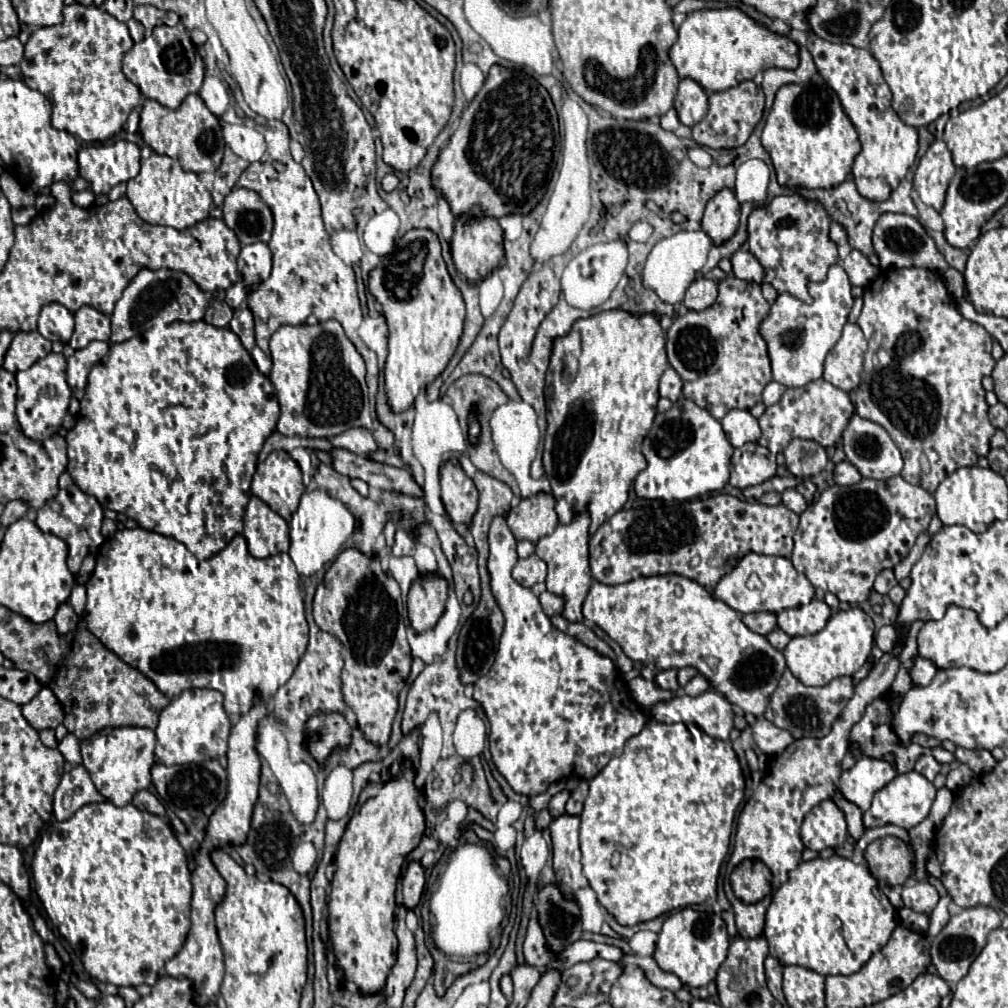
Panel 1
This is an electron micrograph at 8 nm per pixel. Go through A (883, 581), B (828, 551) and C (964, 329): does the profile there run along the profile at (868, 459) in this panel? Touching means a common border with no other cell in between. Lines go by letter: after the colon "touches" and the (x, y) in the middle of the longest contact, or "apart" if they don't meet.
A: apart
B: touches (881, 479)
C: touches (888, 435)

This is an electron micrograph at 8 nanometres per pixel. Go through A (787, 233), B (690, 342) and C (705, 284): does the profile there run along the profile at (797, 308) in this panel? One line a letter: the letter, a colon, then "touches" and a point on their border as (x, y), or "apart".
A: touches (807, 288)
B: touches (765, 343)
C: apart

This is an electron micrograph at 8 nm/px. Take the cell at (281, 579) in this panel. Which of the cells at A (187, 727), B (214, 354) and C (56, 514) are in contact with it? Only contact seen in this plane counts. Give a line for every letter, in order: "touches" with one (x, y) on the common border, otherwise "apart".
A: touches (209, 688)
B: touches (186, 546)
C: touches (99, 547)

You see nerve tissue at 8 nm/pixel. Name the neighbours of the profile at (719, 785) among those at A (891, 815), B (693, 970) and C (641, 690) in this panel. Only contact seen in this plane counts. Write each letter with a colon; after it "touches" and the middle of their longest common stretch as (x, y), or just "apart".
A: apart
B: touches (679, 908)
C: touches (659, 701)

